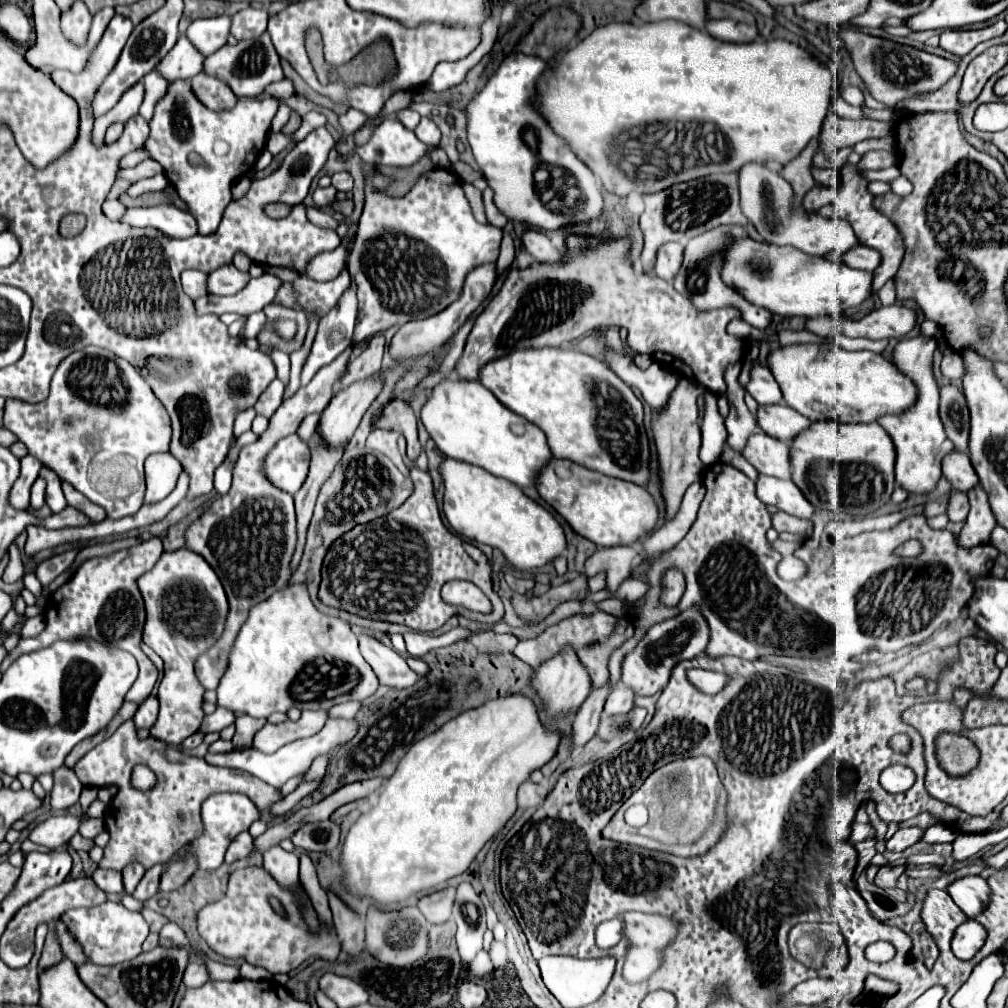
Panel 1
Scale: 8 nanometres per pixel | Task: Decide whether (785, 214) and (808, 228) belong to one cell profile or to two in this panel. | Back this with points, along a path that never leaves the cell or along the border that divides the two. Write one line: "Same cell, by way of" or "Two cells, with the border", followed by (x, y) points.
Same cell, by way of (794, 223)

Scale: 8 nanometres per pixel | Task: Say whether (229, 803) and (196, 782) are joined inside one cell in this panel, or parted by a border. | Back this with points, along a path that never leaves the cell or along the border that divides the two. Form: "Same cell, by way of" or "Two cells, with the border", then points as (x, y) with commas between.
Two cells, with the border (172, 859), (184, 846), (187, 846), (204, 833), (205, 826), (202, 820), (201, 807), (205, 799), (219, 793), (240, 793), (245, 798)

